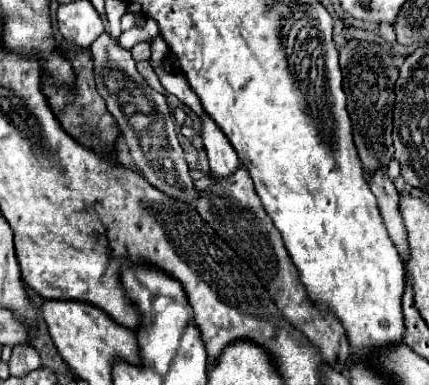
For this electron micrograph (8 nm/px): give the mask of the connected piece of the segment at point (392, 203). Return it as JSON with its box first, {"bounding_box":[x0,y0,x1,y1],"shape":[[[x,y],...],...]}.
{"bounding_box":[368,168,408,258],"shape":[[[378,168],[378,172],[374,172],[374,176],[368,178],[370,190],[378,200],[378,208],[382,214],[382,220],[388,228],[388,234],[392,238],[392,242],[396,244],[398,252],[402,258],[406,258],[408,254],[408,240],[406,240],[406,228],[398,210],[398,190],[392,184],[392,180],[386,174],[386,168]]]}

